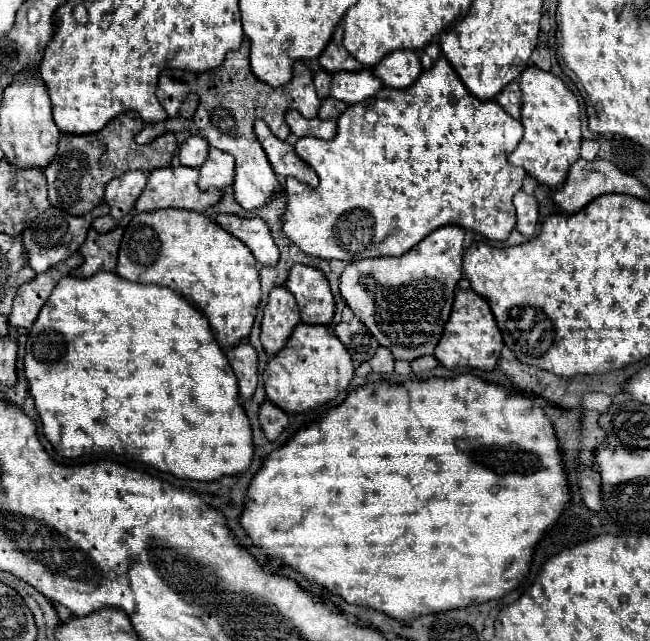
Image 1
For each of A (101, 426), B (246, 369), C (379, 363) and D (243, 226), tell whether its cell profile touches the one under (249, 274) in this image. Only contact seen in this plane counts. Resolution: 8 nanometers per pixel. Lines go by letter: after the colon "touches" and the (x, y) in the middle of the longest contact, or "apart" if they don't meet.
A: touches (179, 296)
B: touches (232, 346)
C: apart
D: touches (239, 240)

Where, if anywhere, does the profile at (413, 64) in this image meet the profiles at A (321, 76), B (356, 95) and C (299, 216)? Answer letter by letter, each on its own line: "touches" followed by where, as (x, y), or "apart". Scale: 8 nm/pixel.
A: apart
B: touches (376, 76)
C: touches (406, 86)

